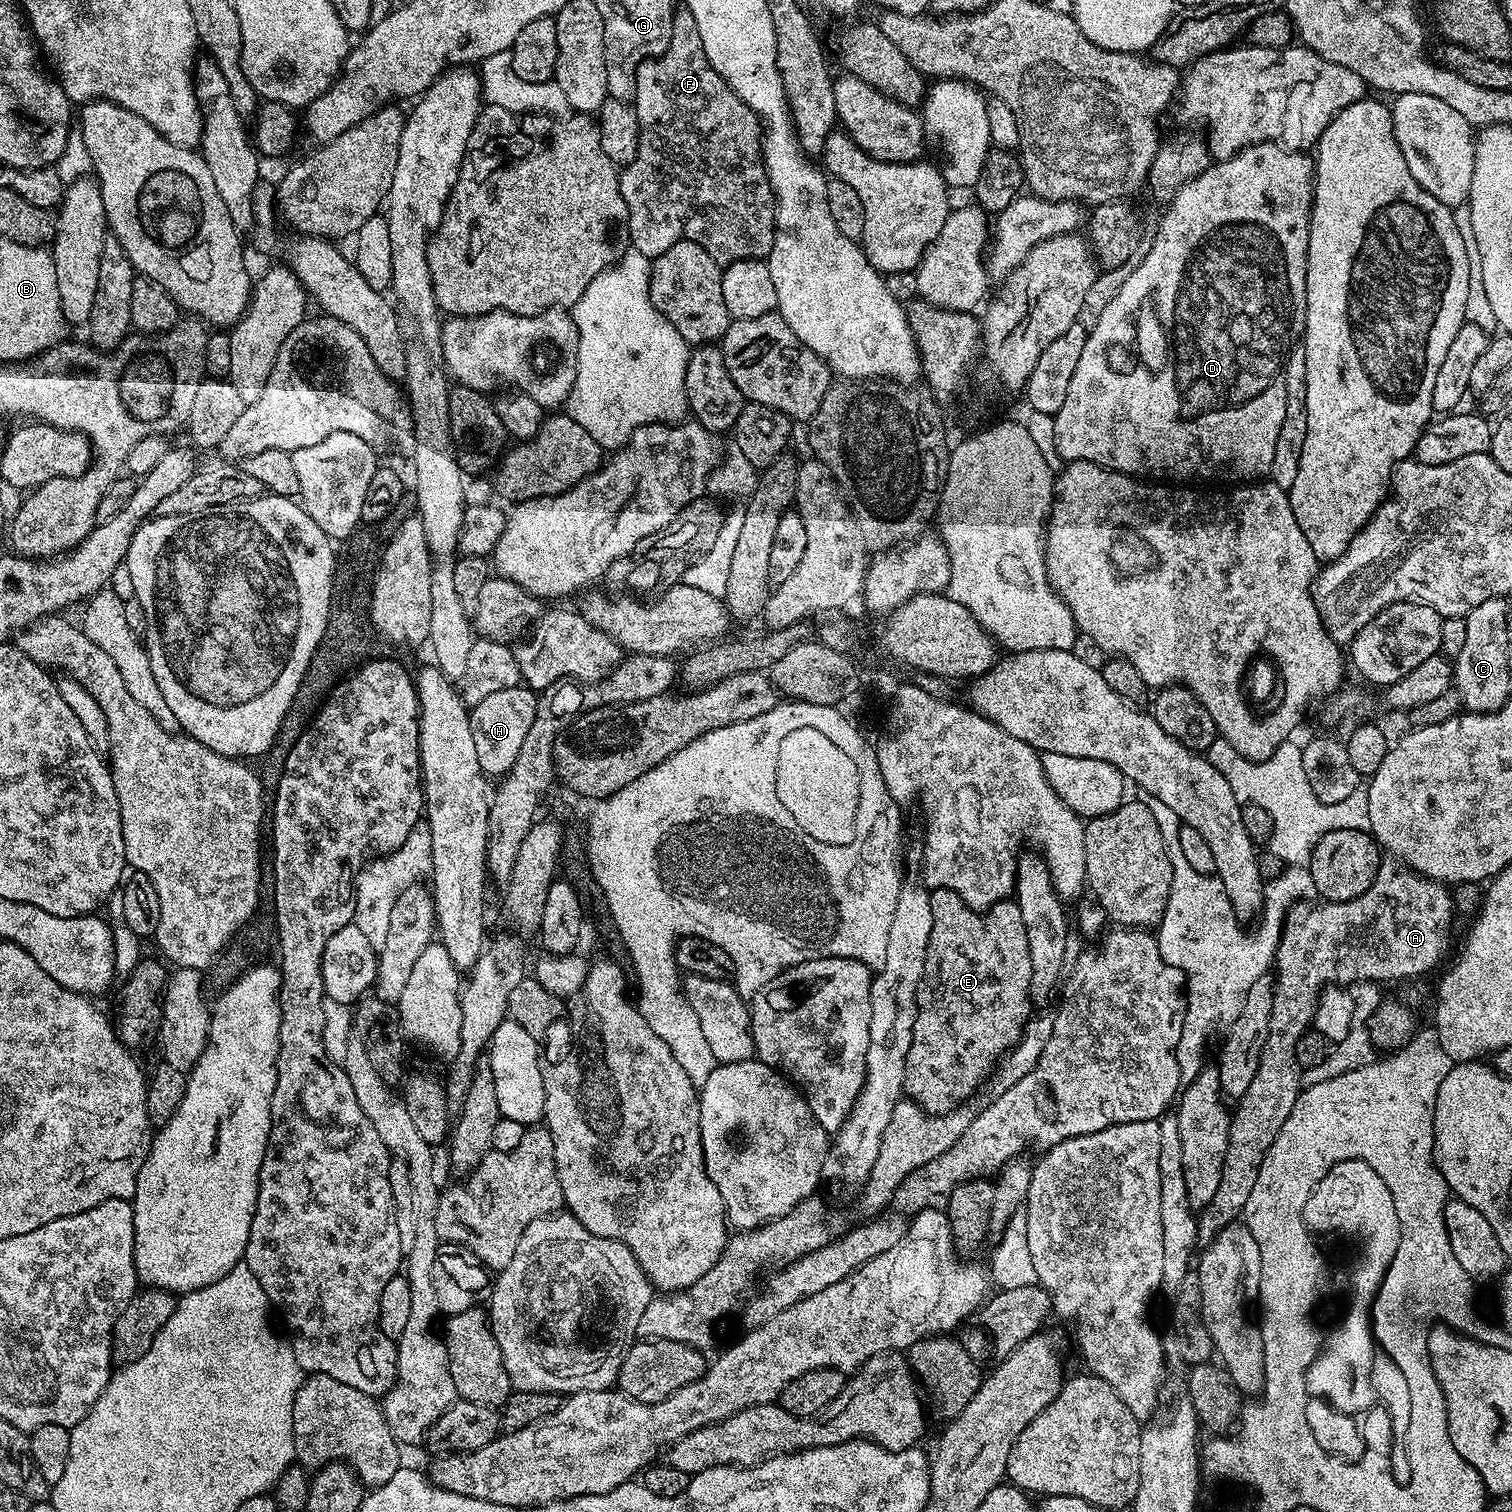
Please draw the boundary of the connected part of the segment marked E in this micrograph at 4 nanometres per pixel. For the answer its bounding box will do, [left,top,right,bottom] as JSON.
[903,888,1034,1113]

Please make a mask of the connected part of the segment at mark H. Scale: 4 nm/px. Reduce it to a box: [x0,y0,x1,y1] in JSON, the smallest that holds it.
[470,686,537,777]

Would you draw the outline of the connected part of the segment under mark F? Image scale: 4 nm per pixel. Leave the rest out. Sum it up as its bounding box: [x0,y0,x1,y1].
[620,6,776,266]

